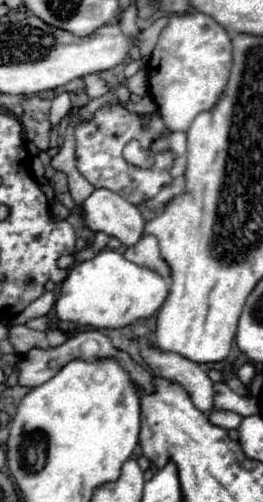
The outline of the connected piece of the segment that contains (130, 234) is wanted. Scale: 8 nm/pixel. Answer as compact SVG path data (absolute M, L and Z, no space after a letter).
M95 189L85 209L85 223L91 231L103 231L117 237L125 247L133 247L143 237L145 219L141 211L109 189Z

